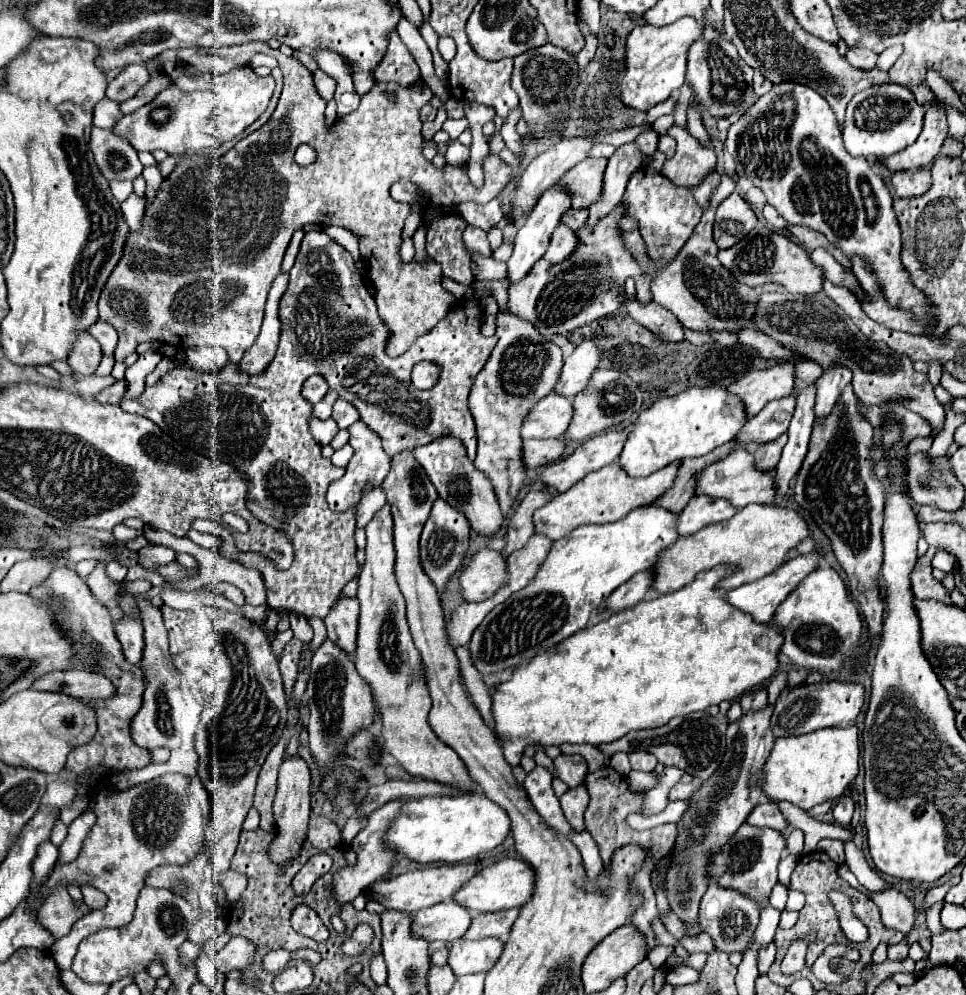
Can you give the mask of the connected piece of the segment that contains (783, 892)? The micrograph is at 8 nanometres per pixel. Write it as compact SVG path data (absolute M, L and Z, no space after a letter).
M776 884L776 888L774 888L772 894L770 894L770 904L772 904L776 910L784 910L786 900L788 900L788 888L784 888L782 884Z

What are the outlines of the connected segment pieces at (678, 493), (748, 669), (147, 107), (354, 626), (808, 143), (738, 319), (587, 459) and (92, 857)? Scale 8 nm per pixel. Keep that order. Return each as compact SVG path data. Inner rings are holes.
M728 442L716 450L712 450L710 454L706 456L700 456L700 458L688 458L688 460L682 460L680 462L680 468L678 468L678 476L674 480L674 484L660 496L652 502L652 506L660 506L660 508L666 508L674 514L680 514L684 504L688 504L688 500L694 496L694 478L696 474L706 468L708 464L712 462L718 462L722 460L724 456L728 456L730 452L734 452L736 444L734 442Z
M716 566L712 570L706 570L706 572L700 572L696 576L696 580L692 580L690 584L686 584L684 588L676 590L676 592L670 592L670 594L664 594L664 596L658 596L654 600L642 600L638 602L634 608L626 608L618 614L612 614L610 618L594 624L594 626L588 626L576 634L572 634L570 638L562 640L552 652L542 652L538 656L534 656L528 664L524 666L518 666L514 668L512 672L512 678L508 682L500 682L494 686L494 692L492 692L492 718L494 718L494 734L496 738L502 740L502 752L504 752L504 758L510 766L516 766L520 764L520 758L524 754L524 748L526 746L562 746L562 744L592 744L592 746L600 746L600 744L606 744L606 742L614 742L622 736L626 736L628 732L632 730L644 730L644 728L658 728L658 726L664 726L666 722L670 722L672 718L676 716L688 716L690 712L696 712L696 710L706 710L708 706L712 704L720 704L722 700L734 700L742 694L746 694L748 690L760 686L762 682L770 680L770 676L774 676L776 668L778 668L778 660L776 660L776 654L784 642L784 638L780 636L780 632L768 624L756 624L752 622L752 616L744 614L744 612L738 612L736 608L732 608L722 592L716 590L716 584L730 574L730 566Z
M170 84L164 88L152 102L144 104L132 114L126 114L122 120L116 124L116 134L124 136L130 140L130 144L138 152L152 152L156 148L172 154L172 156L182 156L186 152L184 148L184 136L190 132L192 126L208 120L208 102L206 102L206 92L182 92L176 88L176 84Z
M340 598L330 614L324 618L328 638L338 644L348 654L356 652L356 634L358 634L358 600L356 598Z
M794 82L774 84L768 94L758 98L758 102L752 104L752 108L748 108L748 112L744 112L728 128L726 150L736 162L736 174L758 186L766 194L768 204L774 206L786 222L824 234L830 244L844 250L846 256L862 254L872 264L872 270L878 276L882 292L890 304L898 304L916 316L924 316L928 312L930 300L918 288L914 288L908 272L900 262L900 226L892 210L892 196L886 190L880 174L870 166L866 158L854 158L846 152L838 120L828 102L818 92ZM866 186L870 188L870 196L874 200L874 212L868 212L866 208Z
M722 176L722 182L718 190L712 196L710 208L702 214L700 224L696 226L692 238L686 242L686 246L680 250L678 258L666 266L658 268L656 276L652 276L652 296L654 302L662 304L666 310L670 310L684 328L696 330L696 332L712 332L712 330L730 330L738 332L740 328L746 328L754 320L756 312L756 300L760 298L758 292L746 284L740 284L728 268L724 268L718 262L718 246L712 238L712 226L714 226L714 212L716 206L728 198L734 192L734 180L728 176Z
M608 430L598 436L592 436L590 440L582 442L564 460L558 460L556 464L542 468L536 480L548 490L564 492L572 488L576 480L582 480L588 472L616 462L622 452L624 440L626 440L626 434L618 430Z
M164 774L122 792L100 792L90 800L90 810L98 820L86 836L80 856L64 868L54 868L50 880L42 888L42 896L46 898L52 888L60 884L92 884L108 896L108 904L78 920L70 934L56 938L50 952L60 970L70 968L76 948L86 936L104 928L128 926L136 910L138 892L144 888L144 880L150 870L166 864L180 866L196 856L204 838L206 818L200 810L190 810L188 784L190 780L182 774Z

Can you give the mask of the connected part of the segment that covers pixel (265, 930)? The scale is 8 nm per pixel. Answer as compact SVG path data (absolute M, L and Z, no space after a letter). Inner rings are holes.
M260 828L254 830L254 832L242 832L236 854L232 856L232 862L230 862L230 870L244 874L248 878L248 886L228 910L228 928L226 928L226 932L230 936L244 936L244 938L252 940L254 946L256 946L256 958L254 960L262 960L264 954L268 954L270 950L278 950L278 948L288 950L288 952L296 950L296 934L298 932L290 924L290 914L298 904L310 906L326 924L328 924L332 914L338 914L338 906L334 902L328 904L326 898L330 894L332 874L346 864L344 846L330 848L328 854L334 858L334 864L332 864L330 872L326 872L322 878L318 878L316 884L312 886L312 890L304 898L300 898L292 890L292 878L300 870L300 856L288 868L278 868L268 858L268 846L270 846L272 838L274 838L274 834L264 832Z

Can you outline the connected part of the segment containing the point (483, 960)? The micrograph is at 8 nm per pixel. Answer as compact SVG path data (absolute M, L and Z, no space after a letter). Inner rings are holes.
M460 938L452 944L448 966L456 976L488 972L502 954L504 944L498 938L482 938L482 940L466 940Z

